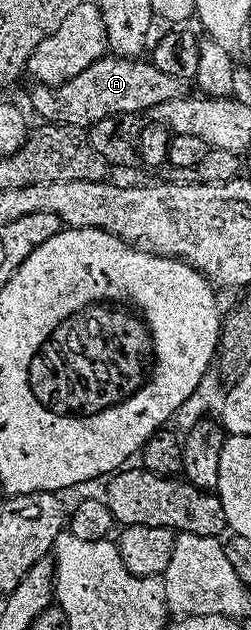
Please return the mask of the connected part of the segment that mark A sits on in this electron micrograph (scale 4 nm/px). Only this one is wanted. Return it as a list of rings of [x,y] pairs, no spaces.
[[[103,57],[88,65],[74,77],[57,85],[34,85],[30,91],[30,107],[46,123],[62,123],[65,127],[89,128],[109,115],[133,116],[133,111],[149,112],[160,101],[183,98],[183,80],[160,73],[152,61],[142,57]]]

